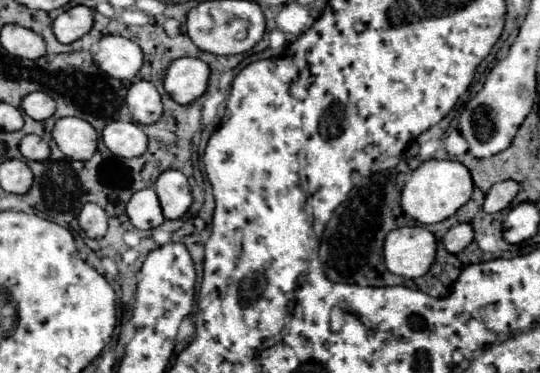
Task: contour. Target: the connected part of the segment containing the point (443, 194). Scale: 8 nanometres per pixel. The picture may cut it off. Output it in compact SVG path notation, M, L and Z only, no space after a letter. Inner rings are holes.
M427 160L411 174L407 184L403 186L401 208L419 224L435 224L453 216L463 204L471 200L471 194L473 180L467 166L457 160Z

